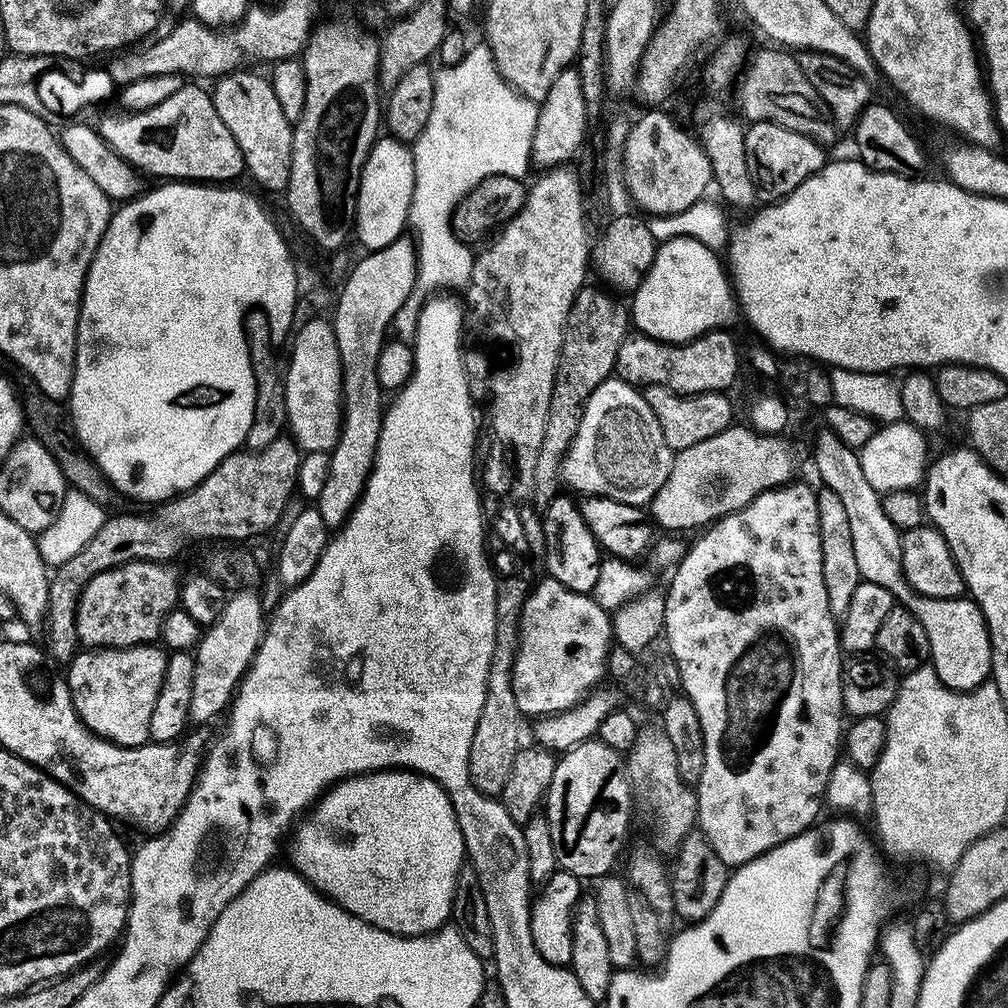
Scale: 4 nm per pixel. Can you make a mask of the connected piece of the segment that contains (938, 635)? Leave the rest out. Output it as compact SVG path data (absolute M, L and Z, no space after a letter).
M922 596L919 600L911 601L908 607L926 630L931 648L930 663L946 687L968 692L989 679L992 671L992 643L985 616L975 600L968 596L958 599Z

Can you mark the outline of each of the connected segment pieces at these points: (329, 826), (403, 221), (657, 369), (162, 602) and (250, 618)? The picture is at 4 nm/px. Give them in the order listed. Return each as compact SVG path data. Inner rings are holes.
M381 770L365 772L363 776L349 776L347 780L340 780L327 789L303 820L294 828L296 837L292 840L291 867L295 868L313 888L323 892L329 900L339 904L341 908L345 908L351 916L357 916L359 920L365 920L367 924L373 924L375 928L381 928L399 936L427 936L429 932L435 932L437 928L445 927L449 923L456 875L465 863L466 853L464 839L460 833L450 798L436 780L431 780L429 776L421 776L419 772L411 770Z
M395 138L387 139L377 139L368 151L368 160L360 171L354 236L368 250L384 248L401 236L408 222L408 203L412 200L412 154L409 145Z
M717 330L688 344L667 344L643 334L630 334L622 342L616 359L615 375L633 386L666 386L683 396L703 392L727 393L742 364L742 352L736 349L731 331Z
M131 560L116 568L106 570L84 585L76 607L76 633L85 649L129 648L135 644L150 644L161 639L164 619L177 607L182 587L182 576L172 569L173 565L159 560Z
M252 590L229 595L226 610L222 610L222 618L207 625L200 643L194 649L196 670L188 711L193 725L206 723L211 716L218 715L220 711L221 715L231 705L244 673L252 665L252 659L260 649L260 642L266 631L266 615L264 616L264 608L256 595Z

